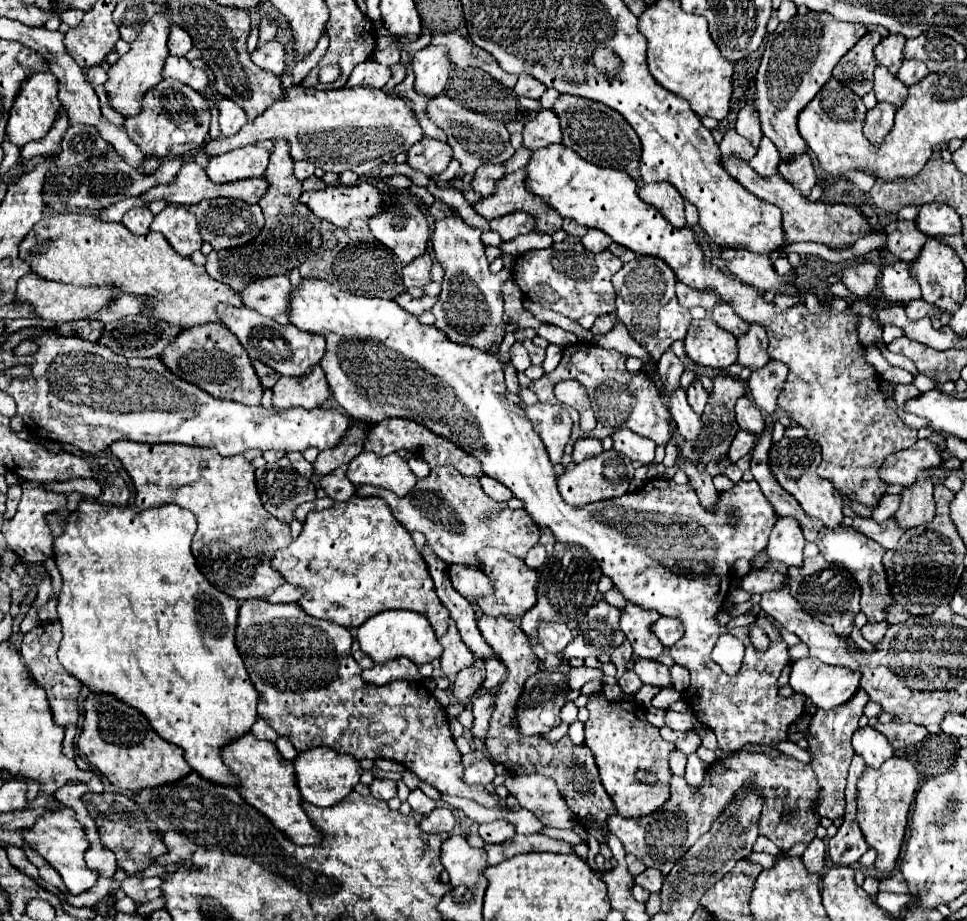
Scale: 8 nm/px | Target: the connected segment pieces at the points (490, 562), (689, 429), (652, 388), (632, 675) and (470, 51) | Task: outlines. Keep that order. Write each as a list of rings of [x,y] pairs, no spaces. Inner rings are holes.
[[[486,548],[478,554],[478,560],[480,560],[480,570],[490,578],[492,582],[492,594],[486,594],[484,598],[476,598],[476,604],[478,608],[484,612],[484,614],[490,614],[490,616],[522,616],[528,608],[532,608],[536,604],[536,580],[538,580],[538,574],[536,570],[528,568],[524,564],[524,560],[504,552],[504,550],[498,550],[498,548]]]
[[[678,388],[678,392],[672,394],[670,410],[672,410],[672,416],[674,416],[676,424],[678,424],[680,434],[682,434],[686,440],[694,442],[694,452],[700,454],[700,452],[698,452],[700,430],[702,430],[702,426],[700,426],[700,416],[688,406],[688,402],[686,402],[686,390],[684,390],[684,388]]]
[[[576,344],[576,346],[570,346],[568,352],[562,354],[562,360],[556,366],[556,370],[552,370],[550,374],[544,374],[540,380],[530,384],[530,390],[540,398],[540,402],[548,402],[548,404],[558,402],[554,396],[554,386],[562,380],[578,380],[580,384],[586,386],[598,426],[588,434],[584,434],[578,428],[572,430],[570,442],[566,444],[566,450],[564,450],[566,454],[572,454],[572,446],[578,438],[602,440],[606,436],[612,436],[620,428],[628,428],[644,438],[654,440],[656,444],[668,444],[670,440],[668,410],[660,402],[660,390],[642,370],[634,374],[628,372],[624,368],[624,362],[626,362],[626,356],[616,350],[606,350],[594,344]]]
[[[628,668],[628,670],[618,678],[618,686],[624,690],[624,694],[634,696],[634,694],[642,688],[642,682],[640,682],[640,678],[636,678],[636,672],[634,672],[632,668]]]
[[[456,32],[434,34],[431,44],[444,46],[450,62],[458,68],[470,68],[470,66],[480,68],[508,88],[514,88],[514,84],[518,80],[516,74],[504,72],[492,54],[484,52],[482,48],[478,48],[476,44],[472,44],[470,40],[466,40],[464,36],[456,34]]]

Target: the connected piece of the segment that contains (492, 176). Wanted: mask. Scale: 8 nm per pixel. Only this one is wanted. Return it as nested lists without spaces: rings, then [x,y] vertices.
[[[478,166],[470,186],[472,186],[472,190],[480,192],[482,196],[484,194],[492,194],[494,182],[498,178],[502,178],[502,176],[504,176],[504,168],[502,166]]]

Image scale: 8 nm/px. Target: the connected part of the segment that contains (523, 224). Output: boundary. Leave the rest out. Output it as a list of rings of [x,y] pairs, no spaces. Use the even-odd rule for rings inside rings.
[[[516,212],[516,214],[506,214],[502,218],[490,220],[490,228],[494,232],[498,232],[504,242],[508,242],[508,240],[512,240],[512,238],[516,238],[520,234],[532,232],[536,228],[536,220],[532,216],[528,216],[528,214]]]

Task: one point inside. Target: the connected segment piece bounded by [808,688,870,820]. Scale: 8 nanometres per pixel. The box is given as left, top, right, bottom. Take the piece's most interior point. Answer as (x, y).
(830, 732)

